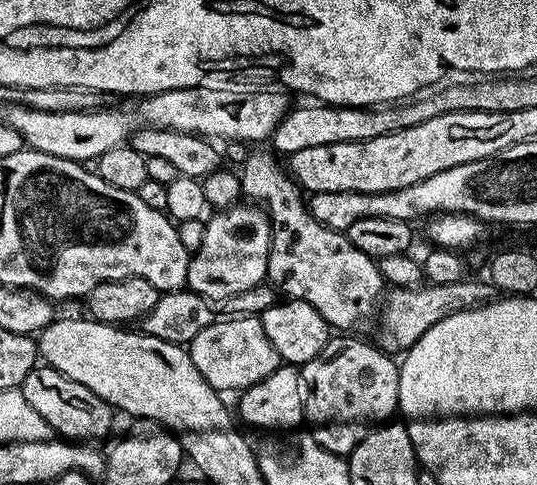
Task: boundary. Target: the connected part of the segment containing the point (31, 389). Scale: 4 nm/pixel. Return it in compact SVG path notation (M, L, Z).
M36 364L25 376L21 387L25 400L44 418L56 434L75 444L95 444L98 438L103 438L111 430L112 407L108 406L101 396L89 392L85 384L77 384L77 380L69 380L52 366Z

